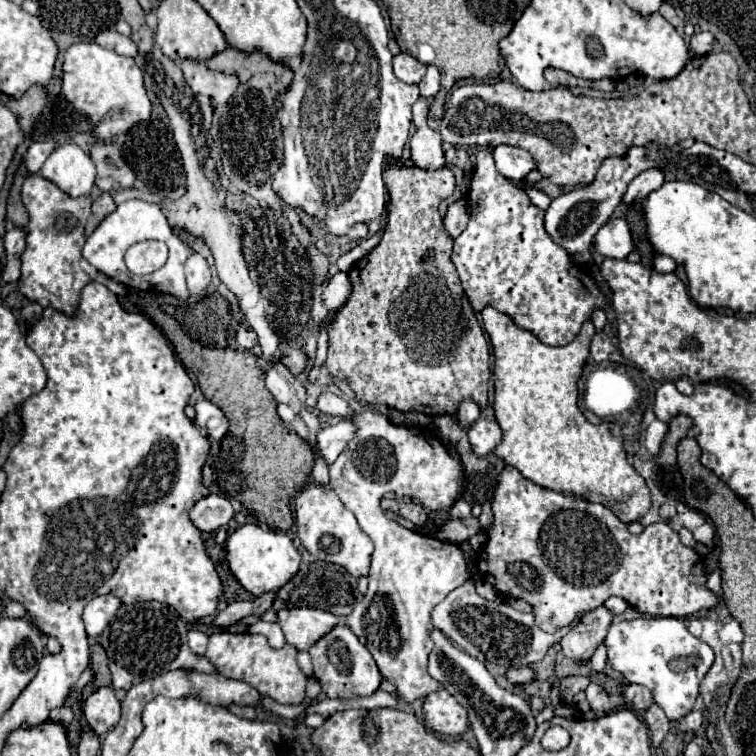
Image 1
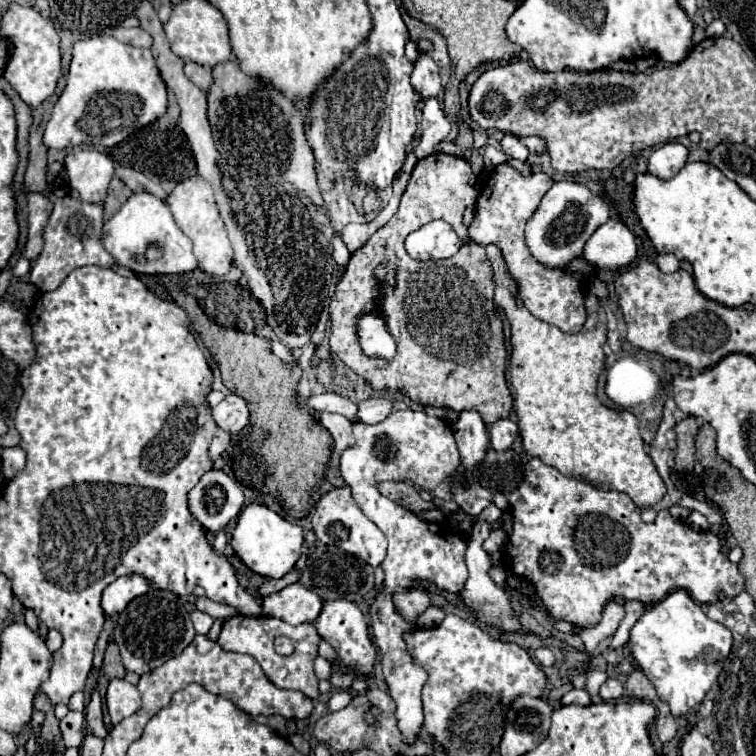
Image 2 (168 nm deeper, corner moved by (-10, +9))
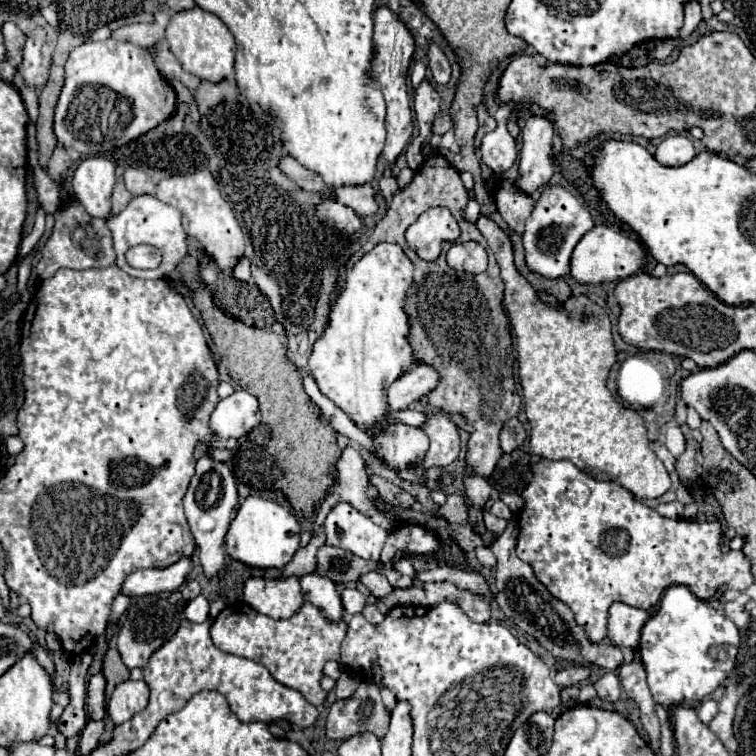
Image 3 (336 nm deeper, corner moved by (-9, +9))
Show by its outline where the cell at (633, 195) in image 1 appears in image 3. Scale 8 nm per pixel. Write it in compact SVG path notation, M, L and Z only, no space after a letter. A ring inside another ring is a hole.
M674 135L674 137L662 139L662 143L656 147L656 153L654 153L654 157L662 165L668 165L668 167L686 165L694 155L696 155L696 149L694 149L690 137L684 137L684 135Z

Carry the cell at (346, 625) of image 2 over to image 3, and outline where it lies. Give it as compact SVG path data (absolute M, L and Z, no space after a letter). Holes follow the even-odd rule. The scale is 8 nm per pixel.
M308 573L298 577L304 593L304 601L316 605L330 621L338 621L344 615L342 599L332 581L326 581L326 577L318 577L316 573Z

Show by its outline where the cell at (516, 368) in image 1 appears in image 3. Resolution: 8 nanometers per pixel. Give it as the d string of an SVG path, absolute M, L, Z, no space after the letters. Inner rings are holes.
M484 215L478 217L476 227L486 237L488 247L496 255L502 281L506 285L504 307L516 331L520 385L524 393L524 411L530 421L532 453L552 461L568 459L578 469L588 471L596 479L608 479L620 483L638 499L656 499L664 495L670 489L670 475L664 463L650 449L650 441L646 439L646 427L642 417L634 409L630 407L626 409L622 403L618 403L606 387L608 373L616 363L616 347L612 341L612 327L606 311L594 301L590 301L586 295L572 295L568 301L562 303L560 309L548 307L548 303L538 299L538 291L516 271L512 243L508 235L492 219Z

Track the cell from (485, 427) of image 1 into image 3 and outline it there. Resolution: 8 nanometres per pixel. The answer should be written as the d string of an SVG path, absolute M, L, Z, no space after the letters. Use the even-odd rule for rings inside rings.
M510 419L506 421L506 425L502 427L500 433L500 445L504 453L512 453L514 449L518 449L522 443L526 441L526 429L518 419Z

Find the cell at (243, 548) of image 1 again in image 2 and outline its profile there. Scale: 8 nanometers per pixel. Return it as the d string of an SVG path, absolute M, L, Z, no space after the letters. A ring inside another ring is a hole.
M251 503L239 515L237 527L233 529L233 535L231 535L231 547L235 549L239 559L253 573L259 573L259 575L269 577L269 579L279 579L295 567L295 563L301 555L303 529L297 523L285 521L275 511L271 511L269 507Z

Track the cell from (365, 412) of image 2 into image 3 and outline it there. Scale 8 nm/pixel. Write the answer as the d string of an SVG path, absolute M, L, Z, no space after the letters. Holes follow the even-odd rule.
M416 363L388 389L388 403L392 409L406 409L410 403L422 399L438 385L438 371L432 365Z

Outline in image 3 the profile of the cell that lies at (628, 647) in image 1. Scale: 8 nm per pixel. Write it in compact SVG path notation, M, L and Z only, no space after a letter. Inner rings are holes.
M668 587L658 611L644 625L640 639L640 655L654 701L666 709L682 701L704 701L732 675L738 649L740 633L728 617L694 597L688 587Z

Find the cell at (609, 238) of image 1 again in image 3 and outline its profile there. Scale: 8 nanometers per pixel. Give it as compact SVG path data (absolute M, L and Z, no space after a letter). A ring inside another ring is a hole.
M600 225L600 227L590 229L578 241L578 245L574 247L572 257L570 257L570 277L576 283L580 283L580 285L588 285L588 283L610 283L610 281L626 279L626 277L634 275L640 269L642 257L644 257L644 251L642 251L642 247L640 247L638 241L620 235L612 227Z

